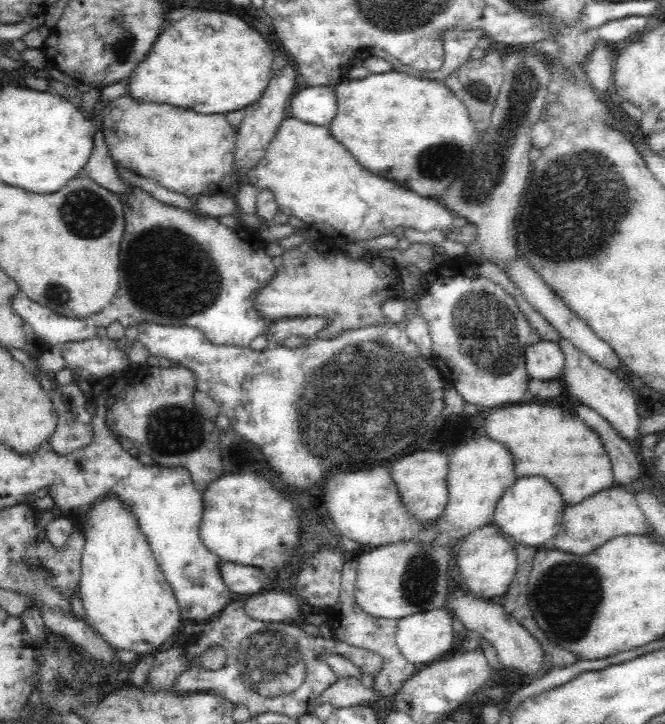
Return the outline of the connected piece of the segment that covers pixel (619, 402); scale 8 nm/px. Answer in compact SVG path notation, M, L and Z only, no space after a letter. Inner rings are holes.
M560 338L559 346L565 357L560 381L564 384L566 397L578 400L580 403L593 408L614 427L620 436L628 440L633 446L635 440L642 436L638 433L640 417L636 412L634 390L628 386L628 382L624 382L622 375L603 368L568 340Z

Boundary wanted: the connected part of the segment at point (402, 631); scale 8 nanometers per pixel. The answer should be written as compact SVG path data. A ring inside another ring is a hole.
M445 608L418 611L399 618L395 639L402 654L417 667L429 665L431 662L444 658L450 650L455 648L452 646L455 635L452 627L453 619L450 611Z

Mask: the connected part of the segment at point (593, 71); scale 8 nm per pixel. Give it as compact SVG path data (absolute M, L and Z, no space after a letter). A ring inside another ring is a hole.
M609 44L602 49L594 49L587 58L587 63L583 68L591 85L599 93L607 92L606 89L613 80L613 67L617 48L616 50L610 50L608 46L612 45Z

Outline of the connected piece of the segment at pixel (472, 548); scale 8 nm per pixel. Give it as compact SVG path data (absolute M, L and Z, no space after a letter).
M494 524L477 528L463 538L456 552L454 567L468 593L474 593L487 600L494 596L502 597L516 574L517 554L513 545L514 543Z

